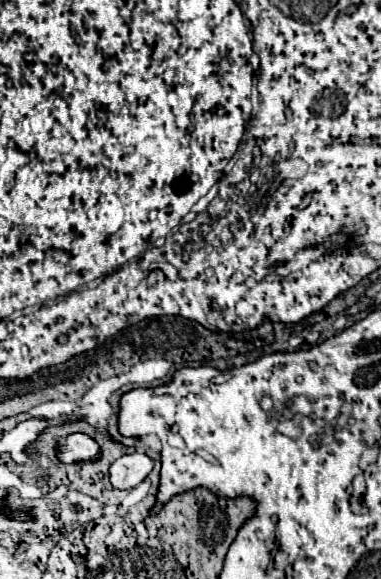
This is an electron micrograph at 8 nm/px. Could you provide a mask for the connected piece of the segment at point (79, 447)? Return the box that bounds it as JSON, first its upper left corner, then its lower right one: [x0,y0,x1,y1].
[59,433,99,463]

